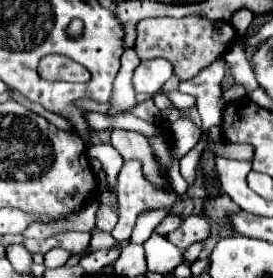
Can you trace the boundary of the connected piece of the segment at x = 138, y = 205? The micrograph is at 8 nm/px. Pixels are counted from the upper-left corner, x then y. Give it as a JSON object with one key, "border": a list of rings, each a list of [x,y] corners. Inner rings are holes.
{"border":[[[129,160],[123,164],[117,176],[115,194],[119,202],[119,222],[111,230],[111,236],[117,242],[129,240],[139,212],[153,210],[153,208],[167,208],[165,210],[173,214],[175,206],[178,206],[178,196],[174,195],[172,189],[159,188],[145,178],[139,160]]]}

